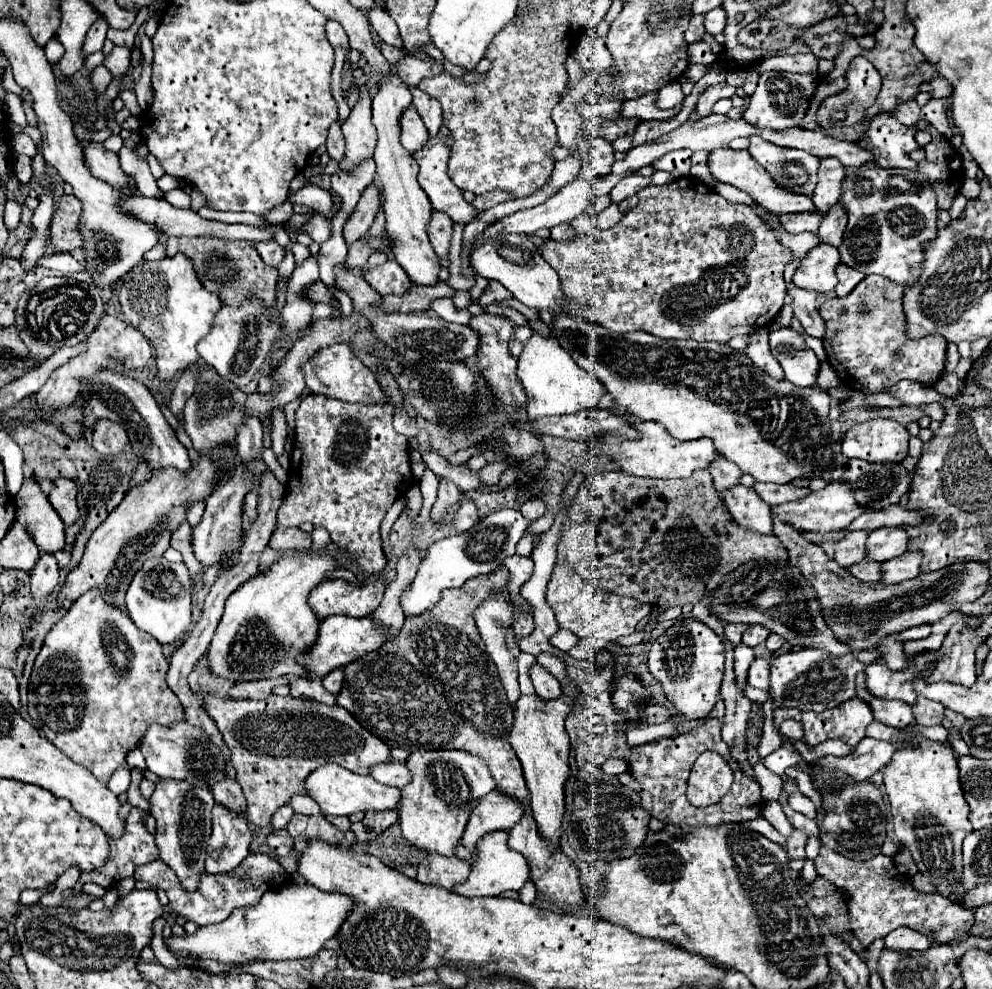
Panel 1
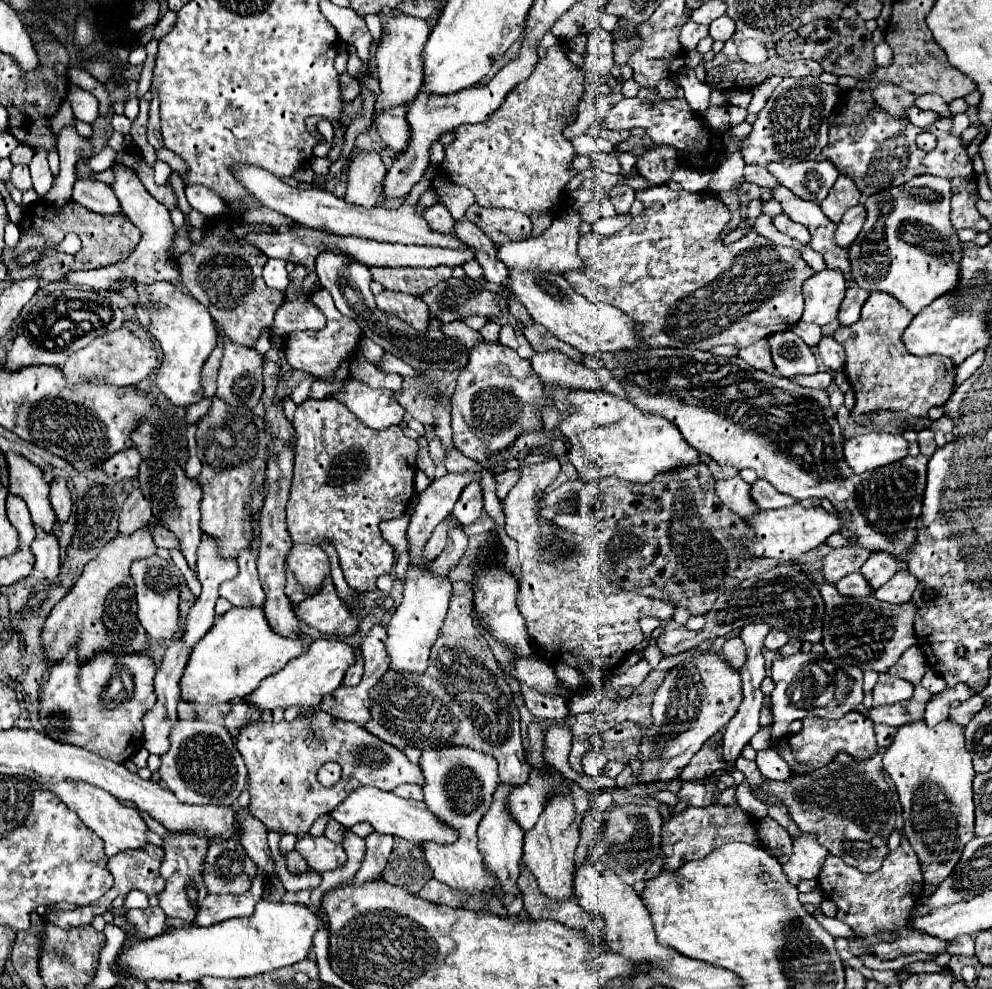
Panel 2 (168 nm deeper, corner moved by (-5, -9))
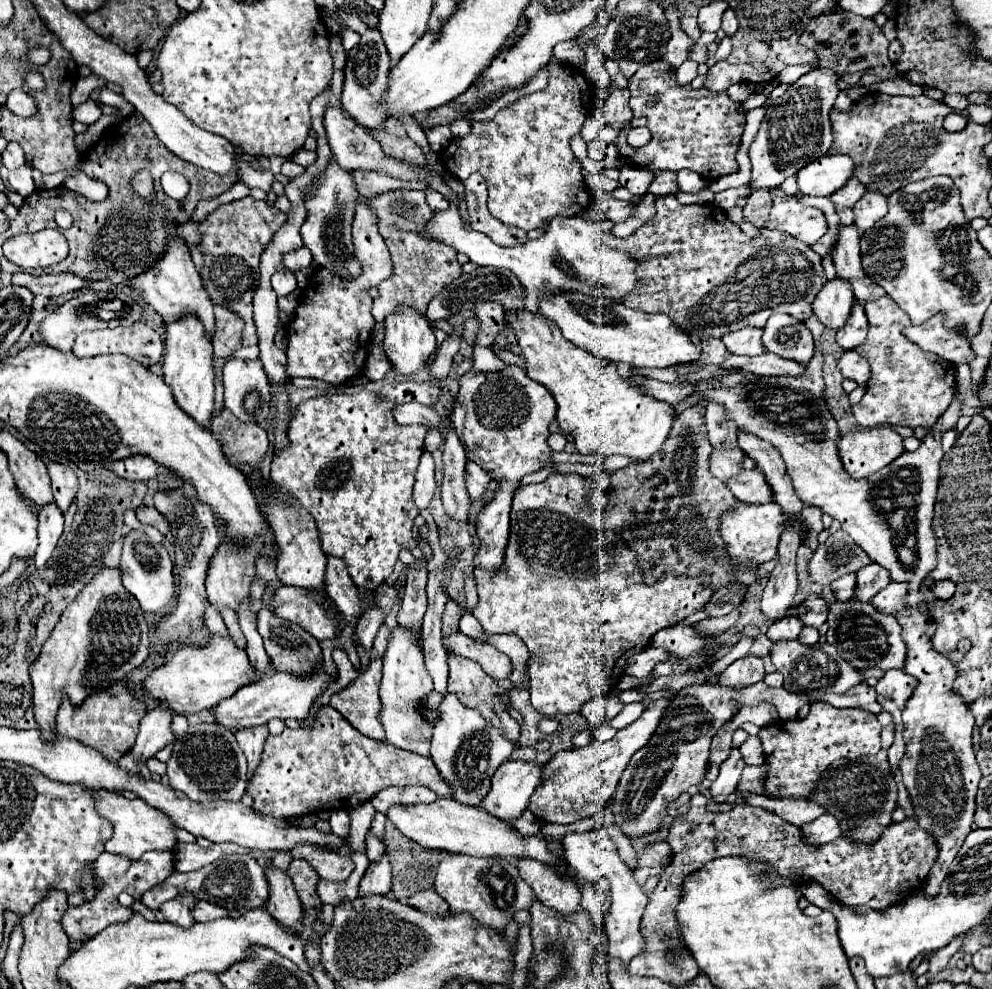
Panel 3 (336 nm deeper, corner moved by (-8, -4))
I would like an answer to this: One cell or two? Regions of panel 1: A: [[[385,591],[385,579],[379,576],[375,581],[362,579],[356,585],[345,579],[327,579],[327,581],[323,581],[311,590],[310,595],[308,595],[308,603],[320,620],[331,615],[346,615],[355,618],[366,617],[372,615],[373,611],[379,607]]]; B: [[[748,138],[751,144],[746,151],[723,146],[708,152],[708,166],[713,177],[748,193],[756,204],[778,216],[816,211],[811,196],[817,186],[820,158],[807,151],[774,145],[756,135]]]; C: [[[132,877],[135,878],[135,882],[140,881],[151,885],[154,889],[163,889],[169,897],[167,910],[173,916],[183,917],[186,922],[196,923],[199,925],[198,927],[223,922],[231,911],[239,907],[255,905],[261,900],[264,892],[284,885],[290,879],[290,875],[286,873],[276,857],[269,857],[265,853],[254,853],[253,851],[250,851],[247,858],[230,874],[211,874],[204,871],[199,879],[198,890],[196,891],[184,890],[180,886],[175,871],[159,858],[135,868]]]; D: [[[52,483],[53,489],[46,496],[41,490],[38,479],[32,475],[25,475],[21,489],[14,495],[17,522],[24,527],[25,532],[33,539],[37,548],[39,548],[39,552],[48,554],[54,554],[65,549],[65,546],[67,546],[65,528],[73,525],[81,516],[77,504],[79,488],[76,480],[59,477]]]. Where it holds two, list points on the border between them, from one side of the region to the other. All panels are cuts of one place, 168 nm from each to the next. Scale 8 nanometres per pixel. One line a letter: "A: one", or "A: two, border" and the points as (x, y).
A: one
B: two, border (746, 150), (779, 186), (790, 192), (810, 196)
C: one
D: two, border (48, 496), (50, 505), (66, 526)

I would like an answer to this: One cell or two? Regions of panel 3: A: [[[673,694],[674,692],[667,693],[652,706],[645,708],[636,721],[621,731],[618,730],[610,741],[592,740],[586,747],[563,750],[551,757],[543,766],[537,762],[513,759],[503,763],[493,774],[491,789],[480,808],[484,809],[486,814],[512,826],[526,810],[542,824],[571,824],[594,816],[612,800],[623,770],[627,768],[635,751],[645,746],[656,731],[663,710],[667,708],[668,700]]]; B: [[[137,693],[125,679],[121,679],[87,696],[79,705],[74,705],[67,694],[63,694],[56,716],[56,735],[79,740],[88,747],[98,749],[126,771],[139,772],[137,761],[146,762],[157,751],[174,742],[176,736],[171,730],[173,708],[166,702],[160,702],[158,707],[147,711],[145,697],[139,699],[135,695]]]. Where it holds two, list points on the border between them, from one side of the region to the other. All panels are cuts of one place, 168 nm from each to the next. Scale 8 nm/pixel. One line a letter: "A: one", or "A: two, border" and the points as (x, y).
A: two, border (542, 766), (540, 780), (527, 803), (528, 809)
B: two, border (147, 711), (139, 721), (139, 727), (131, 749), (116, 761)

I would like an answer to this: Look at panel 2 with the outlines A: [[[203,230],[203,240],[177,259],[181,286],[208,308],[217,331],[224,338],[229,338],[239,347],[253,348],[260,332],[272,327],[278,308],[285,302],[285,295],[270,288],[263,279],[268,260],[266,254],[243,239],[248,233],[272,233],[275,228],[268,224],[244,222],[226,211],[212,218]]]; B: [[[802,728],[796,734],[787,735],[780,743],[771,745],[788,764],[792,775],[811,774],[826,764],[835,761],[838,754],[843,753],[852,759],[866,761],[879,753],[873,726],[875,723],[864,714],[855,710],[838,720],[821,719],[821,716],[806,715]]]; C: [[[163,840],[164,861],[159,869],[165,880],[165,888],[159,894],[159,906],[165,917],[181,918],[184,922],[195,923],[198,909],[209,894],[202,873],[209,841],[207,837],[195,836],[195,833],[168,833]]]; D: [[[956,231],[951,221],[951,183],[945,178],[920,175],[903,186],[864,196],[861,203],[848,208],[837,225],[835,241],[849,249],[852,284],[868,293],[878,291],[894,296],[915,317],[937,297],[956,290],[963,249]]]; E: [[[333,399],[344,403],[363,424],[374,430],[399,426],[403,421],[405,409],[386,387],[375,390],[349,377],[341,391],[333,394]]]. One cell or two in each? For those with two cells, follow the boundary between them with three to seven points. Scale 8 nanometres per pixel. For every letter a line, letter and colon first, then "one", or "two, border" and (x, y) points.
A: one
B: one
C: one
D: two, border (862, 202), (866, 217), (859, 233), (849, 248)
E: one

